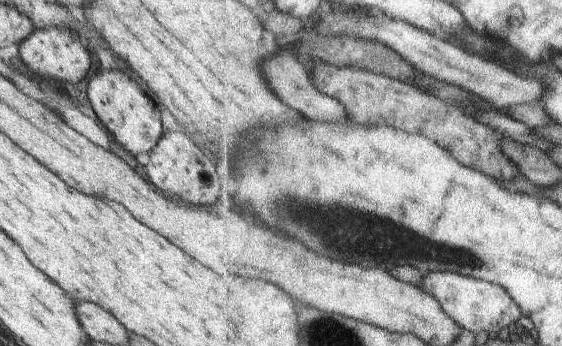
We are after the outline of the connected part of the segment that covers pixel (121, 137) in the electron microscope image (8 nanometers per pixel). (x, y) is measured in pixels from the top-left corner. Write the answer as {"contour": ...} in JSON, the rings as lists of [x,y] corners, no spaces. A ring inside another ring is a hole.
{"contour":[[[101,69],[88,82],[86,90],[92,110],[111,134],[114,143],[133,156],[150,153],[162,137],[162,119],[158,103],[145,87],[124,72]]]}

